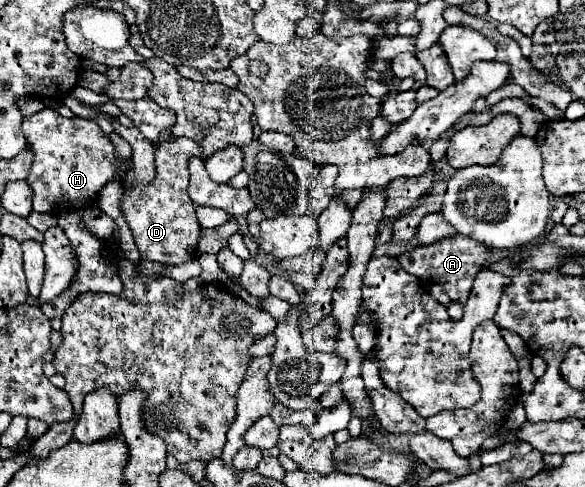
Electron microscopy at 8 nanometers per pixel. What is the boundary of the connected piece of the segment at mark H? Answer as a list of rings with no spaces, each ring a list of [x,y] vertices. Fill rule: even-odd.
[[[49,107],[23,119],[23,135],[25,135],[31,151],[35,151],[35,163],[31,163],[27,183],[33,189],[33,209],[41,211],[41,213],[51,213],[55,217],[61,217],[67,213],[67,209],[87,207],[89,203],[93,203],[97,199],[107,181],[114,178],[123,180],[125,171],[131,167],[131,158],[121,161],[116,154],[113,154],[115,153],[113,144],[103,135],[101,127],[95,121],[81,119],[81,117],[65,119]]]

